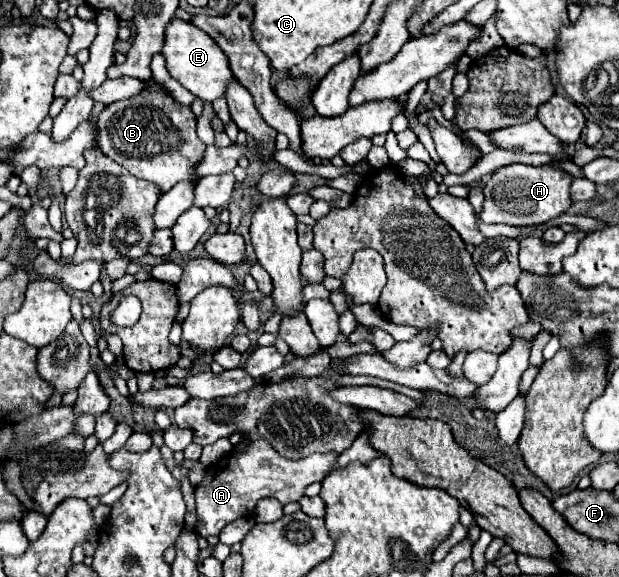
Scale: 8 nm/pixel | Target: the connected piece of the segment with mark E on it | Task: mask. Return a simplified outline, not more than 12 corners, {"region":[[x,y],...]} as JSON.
{"region":[[174,18],[162,54],[170,76],[206,102],[234,80],[222,48]]}

